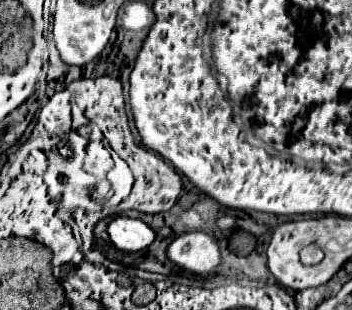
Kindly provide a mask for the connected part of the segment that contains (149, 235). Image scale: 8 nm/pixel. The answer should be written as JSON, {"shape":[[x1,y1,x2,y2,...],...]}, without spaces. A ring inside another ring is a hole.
{"shape":[[128,216,112,218,108,224,108,236,112,244,122,252,144,250,156,238,154,230,148,224,144,224,138,218,128,218]]}

